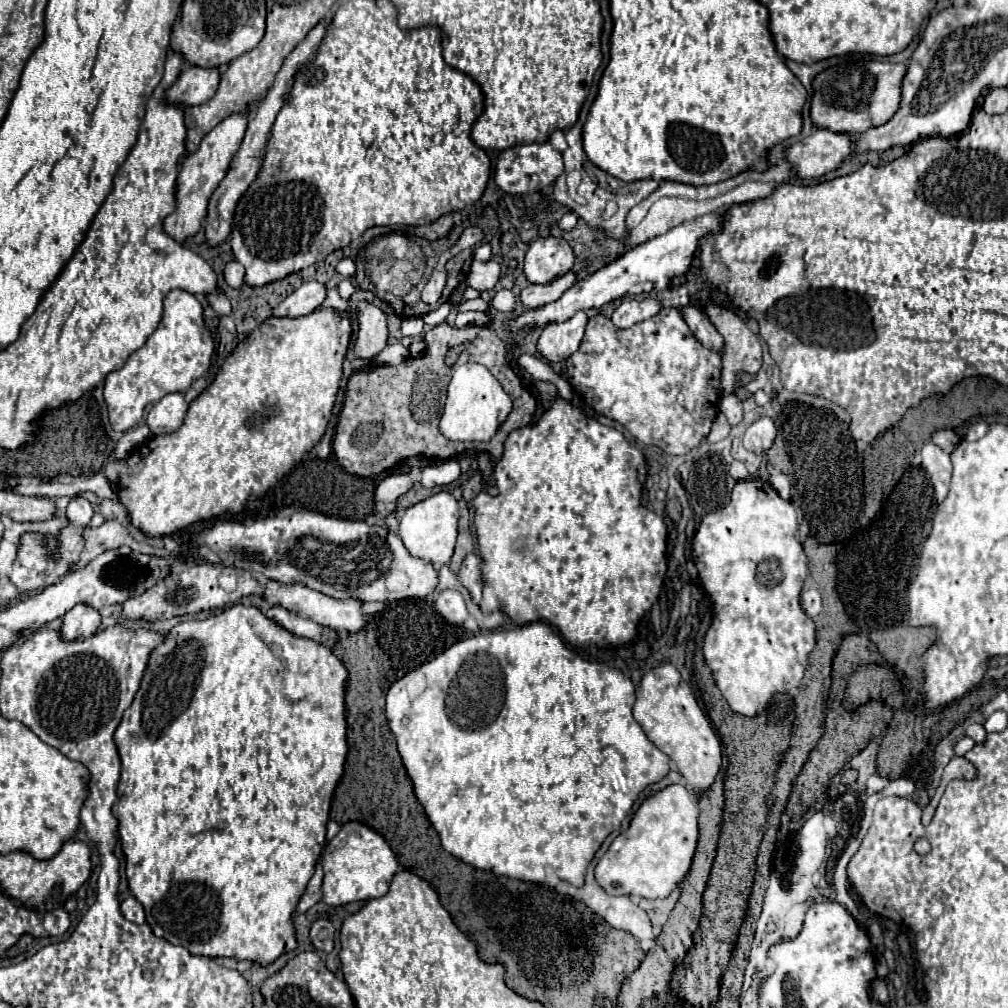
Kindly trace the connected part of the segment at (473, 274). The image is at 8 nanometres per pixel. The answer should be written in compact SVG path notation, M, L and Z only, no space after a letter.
M473 261L469 277L467 277L467 285L477 289L477 291L489 291L495 289L495 285L499 283L501 277L501 269L499 263L495 261Z

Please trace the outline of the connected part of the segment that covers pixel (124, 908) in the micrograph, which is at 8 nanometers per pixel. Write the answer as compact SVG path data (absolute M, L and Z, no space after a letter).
M127 897L123 903L121 903L121 913L127 921L133 921L133 923L145 923L145 913L143 913L143 905L135 899L135 897Z

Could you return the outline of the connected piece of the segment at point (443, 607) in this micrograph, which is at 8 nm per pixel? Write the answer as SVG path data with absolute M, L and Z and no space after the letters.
M445 589L439 593L437 601L435 601L435 607L439 611L439 615L449 621L449 623L455 623L455 625L463 625L463 621L467 619L469 611L465 607L465 601L463 601L463 595L455 589Z

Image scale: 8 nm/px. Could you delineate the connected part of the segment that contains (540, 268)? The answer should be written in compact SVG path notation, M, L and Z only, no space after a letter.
M539 237L525 253L525 277L529 283L549 283L573 267L575 255L563 237Z

